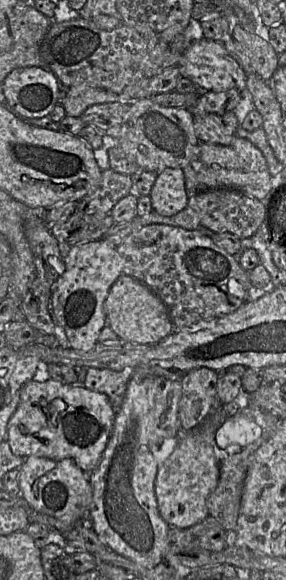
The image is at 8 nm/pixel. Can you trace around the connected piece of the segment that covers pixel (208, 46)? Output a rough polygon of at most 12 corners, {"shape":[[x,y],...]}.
{"shape":[[202,38],[179,68],[199,91],[237,89],[239,125],[255,108],[244,70],[219,42]]}

